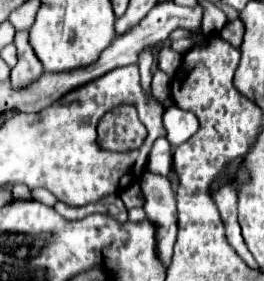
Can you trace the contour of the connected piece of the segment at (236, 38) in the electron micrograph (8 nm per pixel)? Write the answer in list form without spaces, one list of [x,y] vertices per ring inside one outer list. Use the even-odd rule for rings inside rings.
[[[234,19],[234,21],[226,23],[224,29],[220,31],[220,37],[224,41],[228,41],[232,47],[240,47],[242,45],[242,35],[244,35],[244,23],[240,19]]]

